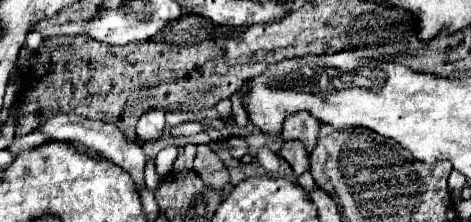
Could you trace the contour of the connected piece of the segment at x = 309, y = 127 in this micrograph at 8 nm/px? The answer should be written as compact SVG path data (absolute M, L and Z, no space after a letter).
M292 113L286 117L284 127L282 127L282 139L300 139L310 153L316 145L316 135L318 135L318 121L310 117L310 113Z

